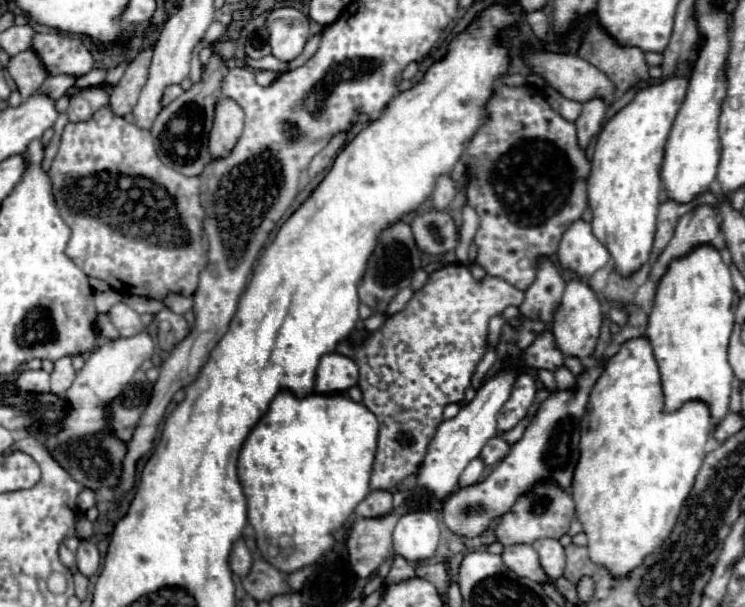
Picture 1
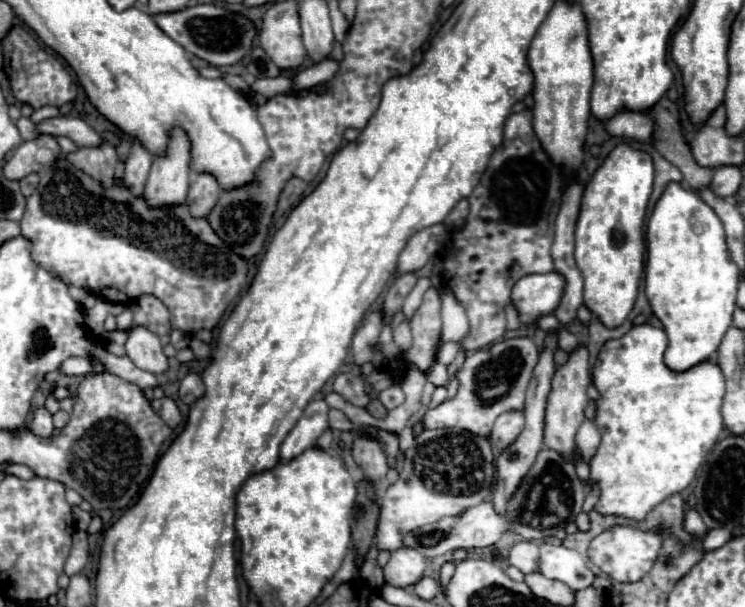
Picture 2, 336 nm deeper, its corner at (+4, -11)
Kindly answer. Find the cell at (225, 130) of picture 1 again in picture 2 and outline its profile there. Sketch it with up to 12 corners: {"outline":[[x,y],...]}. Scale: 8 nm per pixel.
{"outline":[[193,173],[187,205],[207,217],[221,185],[211,173]]}

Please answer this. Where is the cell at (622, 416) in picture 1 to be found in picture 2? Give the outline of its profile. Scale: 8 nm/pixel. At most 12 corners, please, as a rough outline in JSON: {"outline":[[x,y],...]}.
{"outline":[[637,325],[593,367],[595,511],[643,521],[723,429],[725,379]]}

